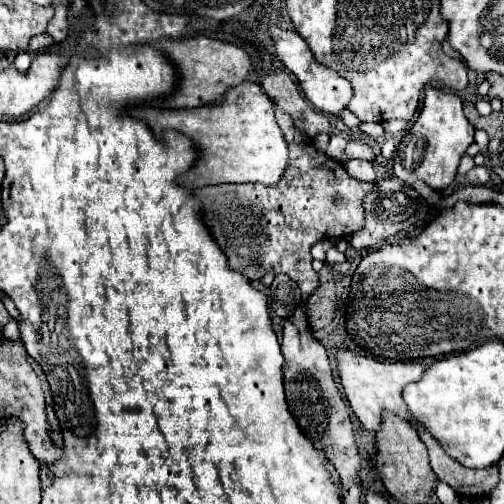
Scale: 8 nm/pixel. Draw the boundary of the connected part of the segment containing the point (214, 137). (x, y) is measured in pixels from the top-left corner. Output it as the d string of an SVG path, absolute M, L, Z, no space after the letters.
M244 81L236 85L222 97L218 105L204 105L198 109L156 109L156 107L132 107L126 109L126 115L142 119L154 133L154 137L162 137L164 131L174 129L198 147L200 159L192 165L188 173L178 177L178 185L186 189L200 189L204 185L220 185L220 183L264 183L276 185L286 169L288 145L284 141L282 131L274 119L274 105L266 91L256 85Z

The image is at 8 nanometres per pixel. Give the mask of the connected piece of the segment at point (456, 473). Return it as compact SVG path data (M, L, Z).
M424 429L418 433L430 451L430 465L440 481L448 483L460 497L464 497L464 493L468 497L490 495L490 491L498 483L496 465L490 469L466 469L466 467L458 465L452 457L446 457L446 453L442 453L440 443L432 435L428 435Z

